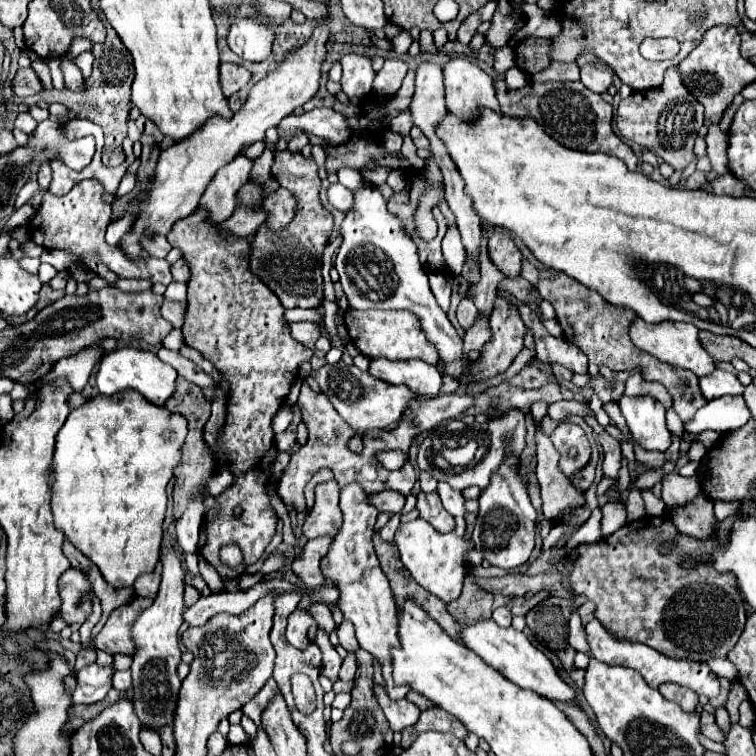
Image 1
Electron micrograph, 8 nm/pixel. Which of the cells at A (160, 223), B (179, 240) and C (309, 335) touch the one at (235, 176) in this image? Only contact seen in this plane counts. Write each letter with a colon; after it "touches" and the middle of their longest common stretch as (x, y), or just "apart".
A: touches (214, 175)
B: touches (209, 214)
C: apart

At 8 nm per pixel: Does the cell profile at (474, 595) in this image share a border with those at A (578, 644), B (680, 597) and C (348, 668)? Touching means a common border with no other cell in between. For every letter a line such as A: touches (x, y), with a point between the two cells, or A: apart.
A: apart
B: touches (483, 587)
C: apart

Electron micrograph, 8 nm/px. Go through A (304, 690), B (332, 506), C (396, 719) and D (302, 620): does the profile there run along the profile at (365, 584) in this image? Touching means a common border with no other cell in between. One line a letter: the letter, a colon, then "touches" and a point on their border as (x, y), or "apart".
A: apart
B: touches (341, 511)
C: touches (390, 697)
D: apart

